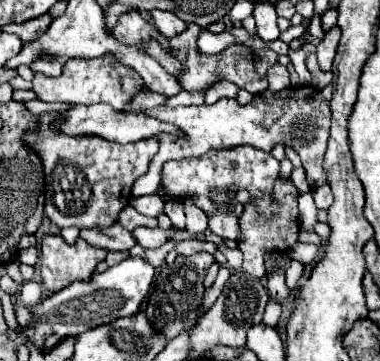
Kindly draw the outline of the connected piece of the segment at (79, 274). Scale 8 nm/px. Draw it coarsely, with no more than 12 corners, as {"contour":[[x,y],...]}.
{"contour":[[84,239],[40,241],[42,287],[56,293],[90,279],[104,257]]}

